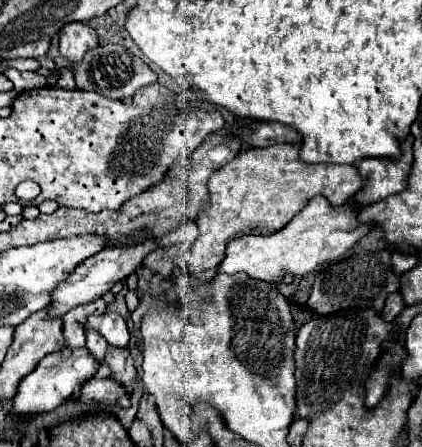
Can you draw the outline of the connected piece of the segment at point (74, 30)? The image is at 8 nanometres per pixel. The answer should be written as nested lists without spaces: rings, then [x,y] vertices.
[[[86,23],[64,25],[60,31],[60,53],[68,61],[66,69],[76,71],[90,49],[98,47],[98,33]]]

